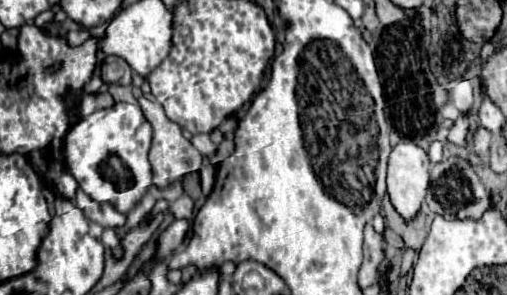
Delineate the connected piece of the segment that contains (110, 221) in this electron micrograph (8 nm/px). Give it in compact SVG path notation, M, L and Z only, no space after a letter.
M80 187L76 191L74 201L76 201L76 207L80 207L90 221L94 221L102 227L120 227L120 225L124 225L124 215L120 215L110 203L92 201Z

